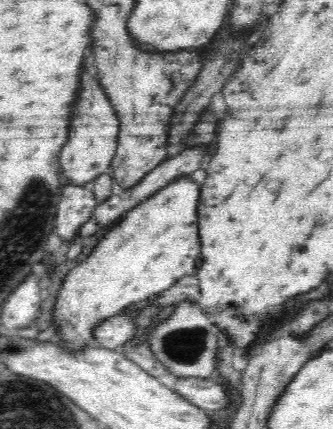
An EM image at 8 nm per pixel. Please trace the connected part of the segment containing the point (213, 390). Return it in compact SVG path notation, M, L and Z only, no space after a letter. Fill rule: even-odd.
M176 378L172 390L182 394L186 400L208 412L224 409L233 403L230 395L228 395L228 389L222 384L218 384L215 378Z

